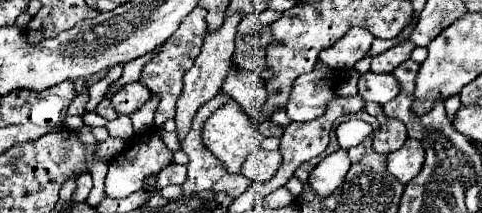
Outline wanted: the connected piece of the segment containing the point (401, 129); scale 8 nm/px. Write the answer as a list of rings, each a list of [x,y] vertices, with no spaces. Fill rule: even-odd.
[[[369,103],[365,107],[371,115],[377,117],[377,121],[381,123],[381,131],[375,135],[373,139],[373,149],[377,153],[391,153],[391,151],[397,151],[405,139],[407,139],[407,129],[401,121],[397,119],[391,119],[383,113],[383,107],[381,105],[375,105],[375,103]]]

